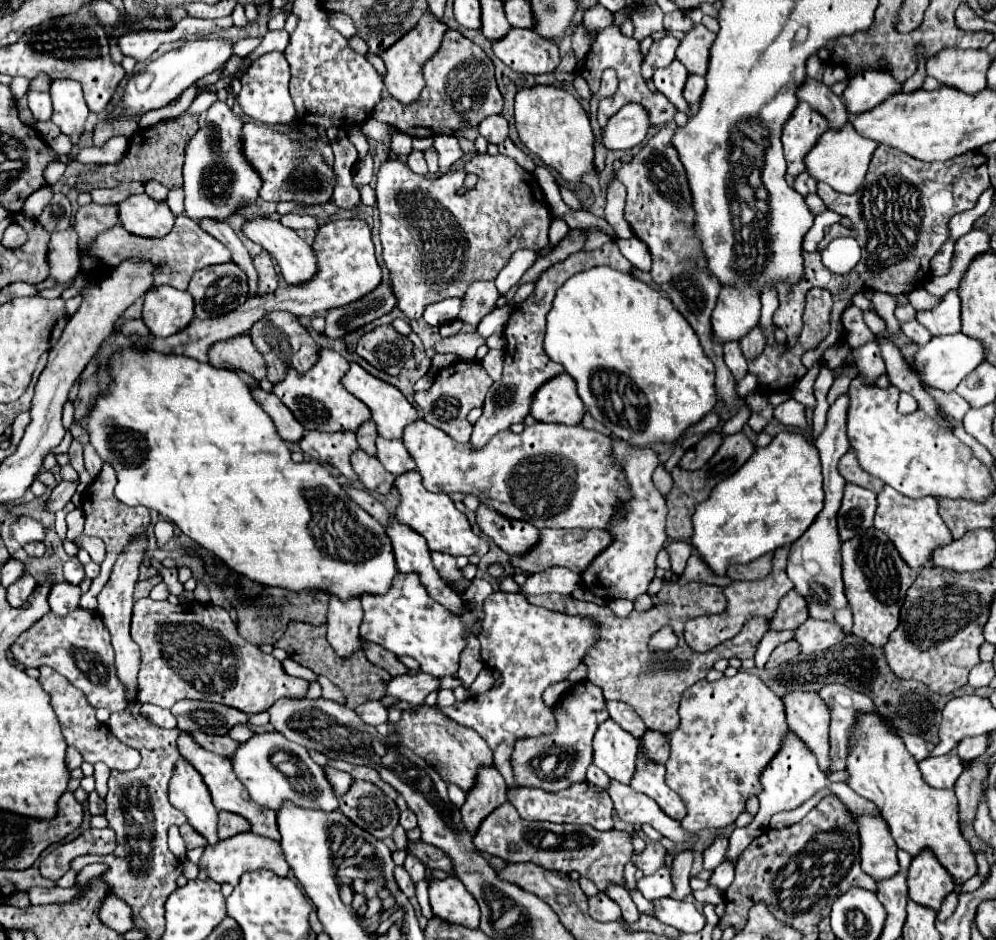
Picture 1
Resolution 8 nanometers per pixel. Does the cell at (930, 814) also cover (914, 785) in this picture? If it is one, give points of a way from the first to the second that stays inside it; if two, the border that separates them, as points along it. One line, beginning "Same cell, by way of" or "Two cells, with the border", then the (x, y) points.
Same cell, by way of (916, 800)

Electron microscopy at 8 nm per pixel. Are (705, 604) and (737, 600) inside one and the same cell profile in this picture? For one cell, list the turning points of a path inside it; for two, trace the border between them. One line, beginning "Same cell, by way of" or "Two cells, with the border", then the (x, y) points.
Two cells, with the border (723, 589), (723, 594), (726, 598), (727, 603), (724, 611)

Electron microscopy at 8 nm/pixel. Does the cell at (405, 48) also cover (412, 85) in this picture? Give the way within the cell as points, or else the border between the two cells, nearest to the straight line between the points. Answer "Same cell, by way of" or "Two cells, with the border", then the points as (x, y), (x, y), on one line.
Same cell, by way of (401, 79)

